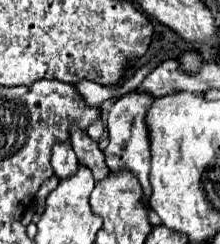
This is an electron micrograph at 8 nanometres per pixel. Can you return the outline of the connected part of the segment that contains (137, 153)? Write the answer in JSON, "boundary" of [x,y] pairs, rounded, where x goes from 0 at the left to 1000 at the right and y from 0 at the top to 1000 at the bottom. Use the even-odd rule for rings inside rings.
{"boundary":[[[595,377],[541,402],[486,484],[486,533],[495,533],[495,598],[477,607],[477,648],[486,680],[505,697],[532,697],[541,680],[586,680],[595,705],[632,730],[650,762],[650,803],[659,828],[686,795],[686,754],[677,754],[677,689],[686,689],[686,631],[677,631],[677,557],[668,557],[668,516],[659,516],[659,467],[695,418],[695,393],[641,385],[641,377]]]}

